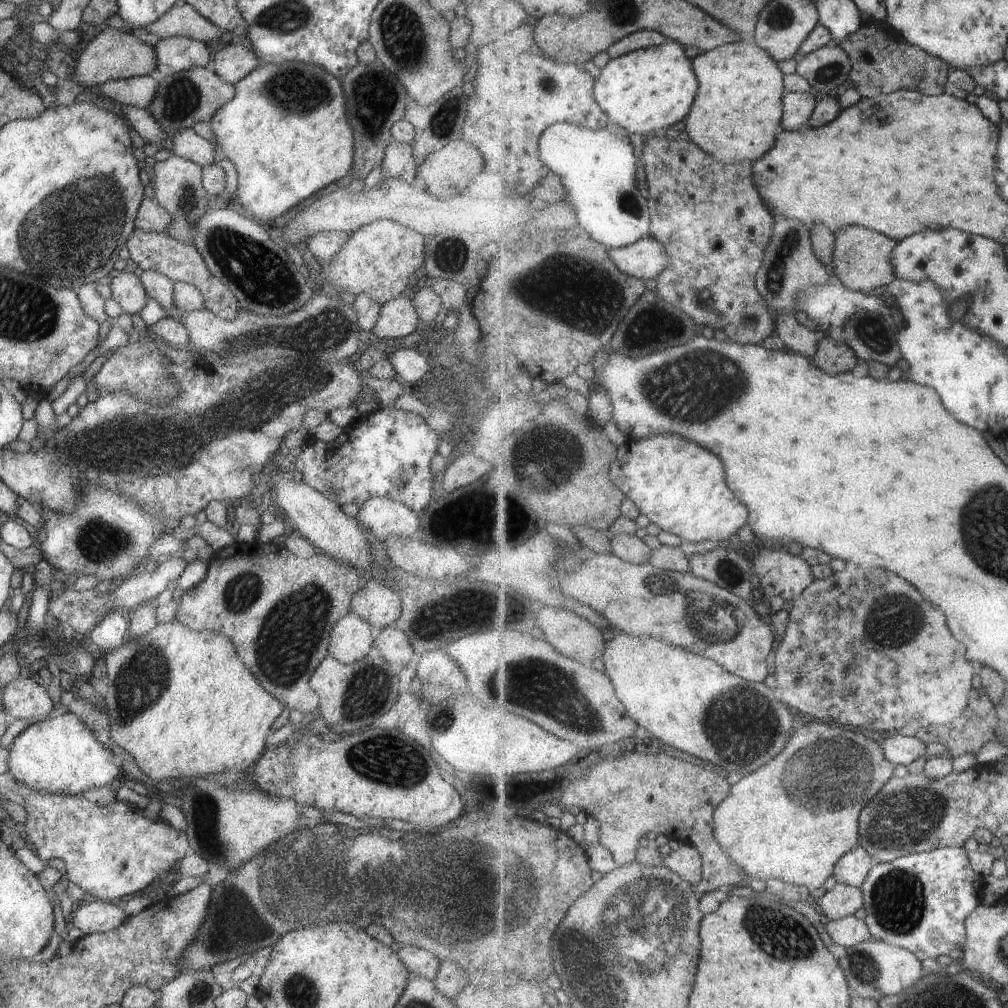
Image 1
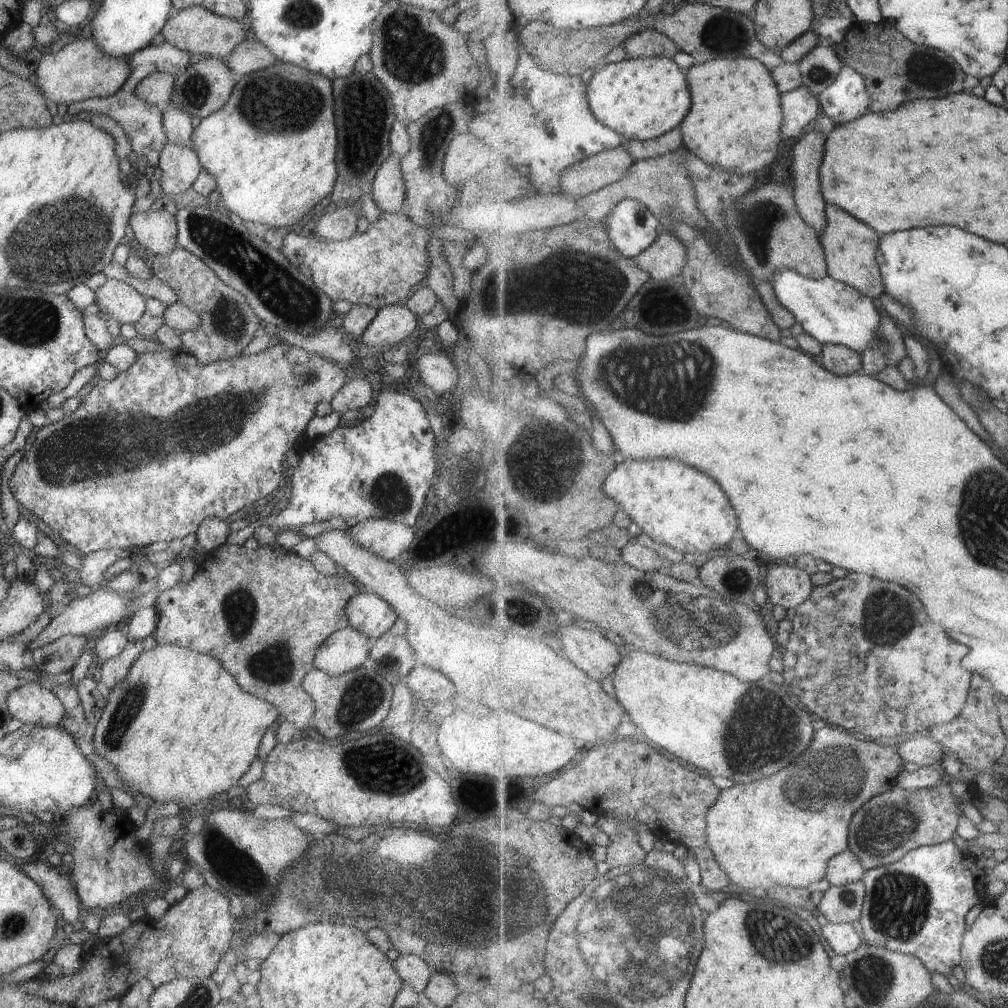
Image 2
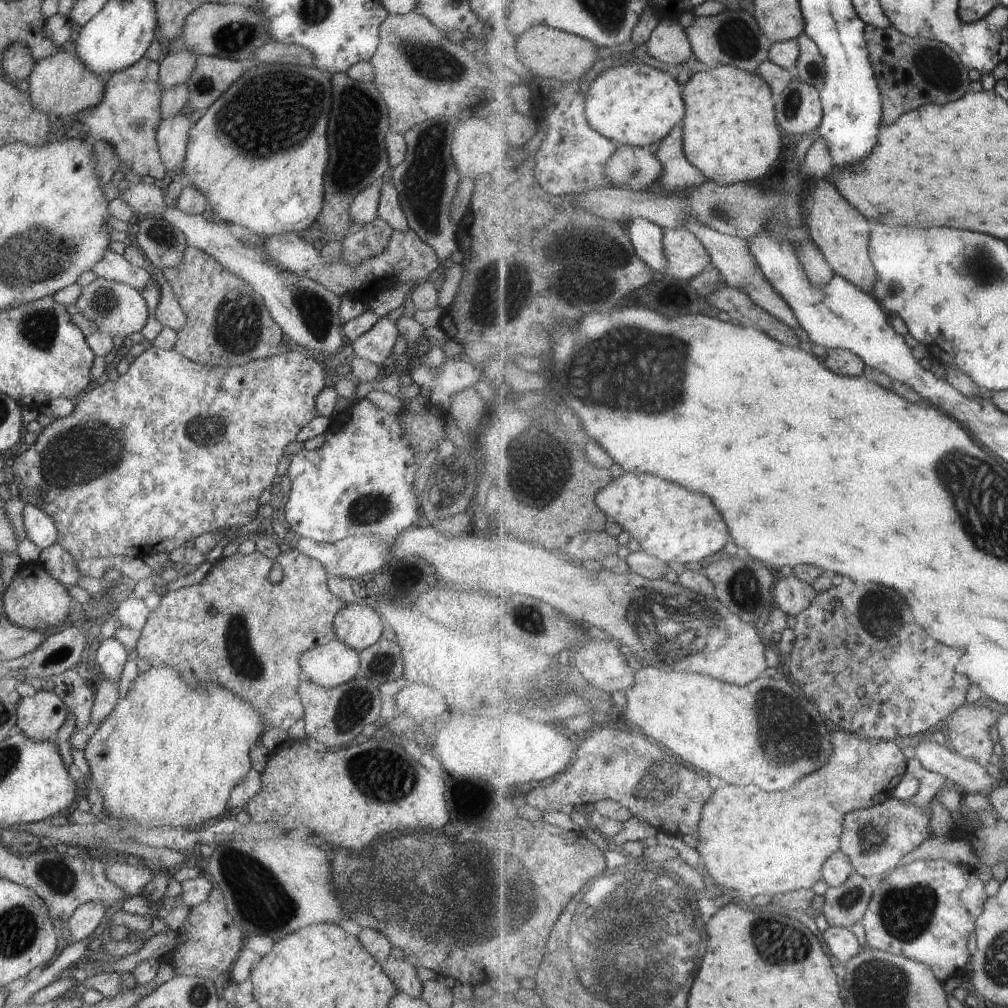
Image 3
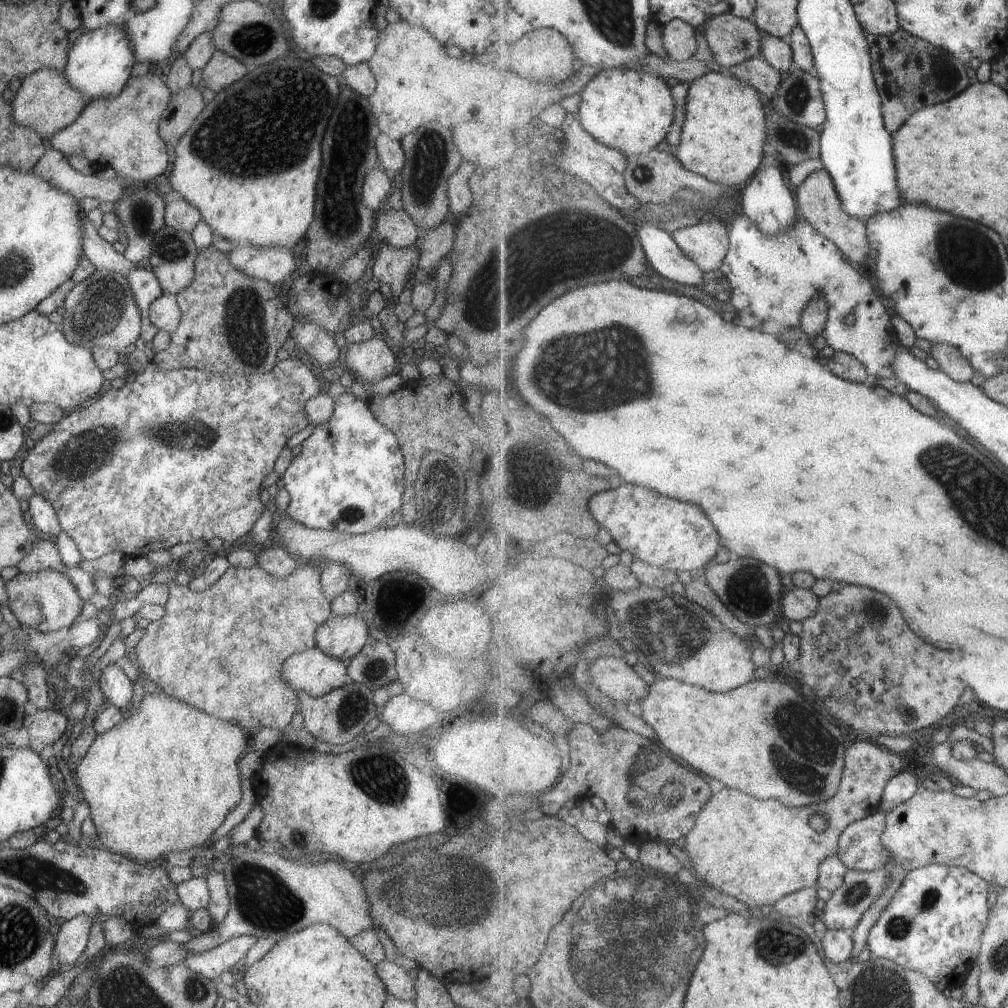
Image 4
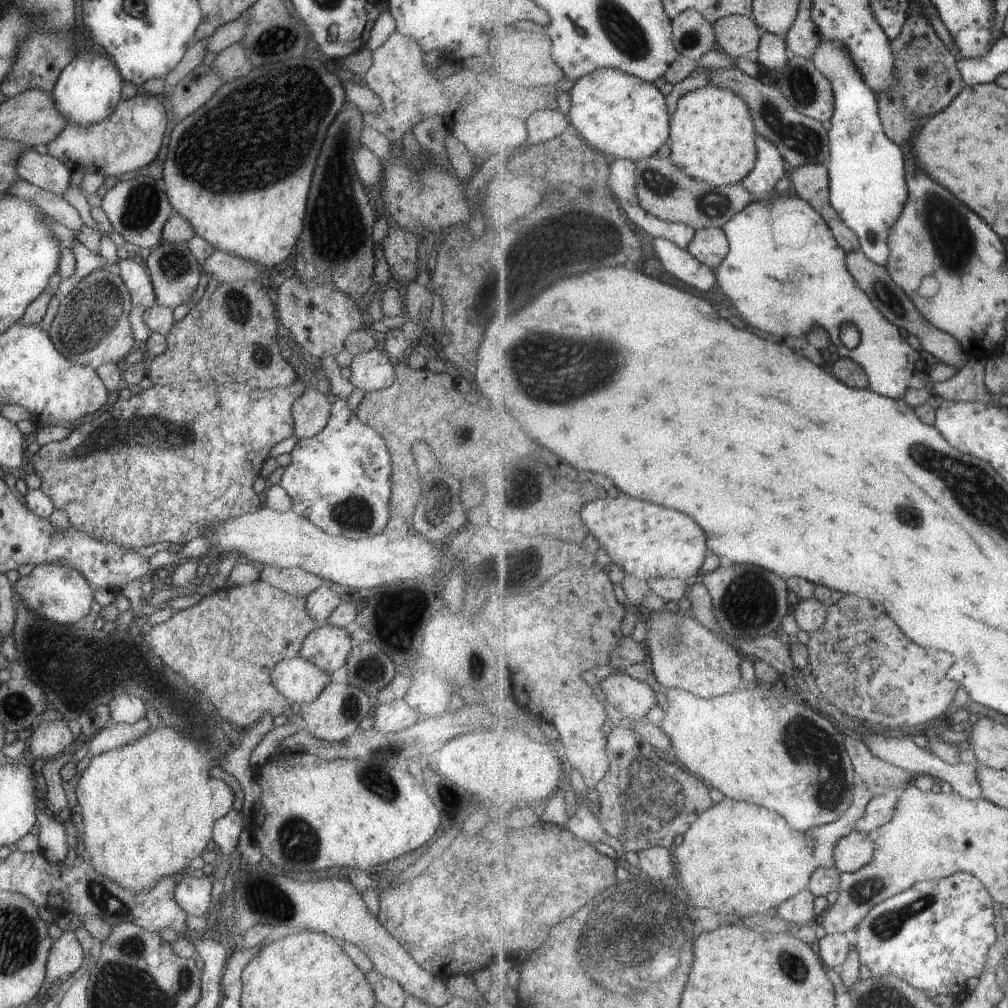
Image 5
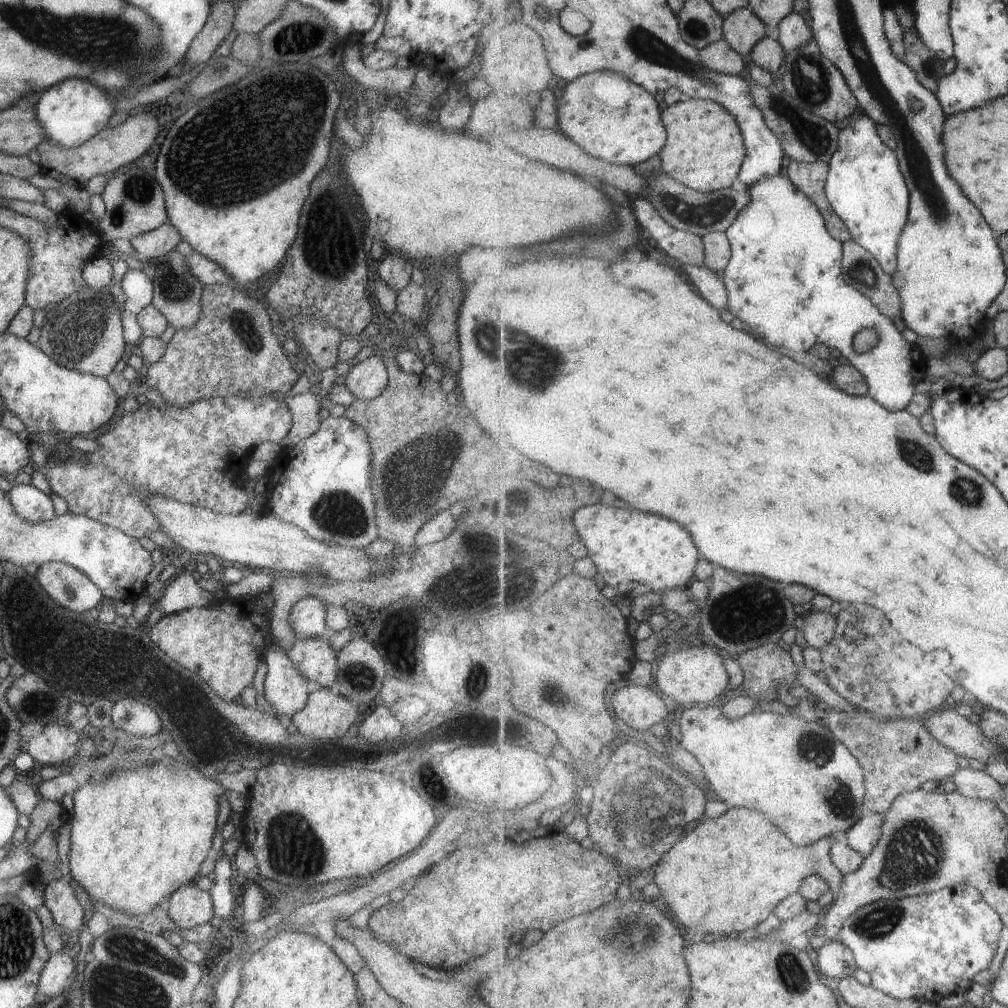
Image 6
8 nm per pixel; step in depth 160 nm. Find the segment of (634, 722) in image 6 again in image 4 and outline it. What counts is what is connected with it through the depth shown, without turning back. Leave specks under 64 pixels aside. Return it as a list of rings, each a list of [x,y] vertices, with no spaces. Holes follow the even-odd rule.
[[[601,657],[595,660],[595,662],[591,662],[589,676],[597,689],[621,706],[629,704],[629,702],[640,703],[650,695],[650,686],[629,666],[629,663],[625,659]]]

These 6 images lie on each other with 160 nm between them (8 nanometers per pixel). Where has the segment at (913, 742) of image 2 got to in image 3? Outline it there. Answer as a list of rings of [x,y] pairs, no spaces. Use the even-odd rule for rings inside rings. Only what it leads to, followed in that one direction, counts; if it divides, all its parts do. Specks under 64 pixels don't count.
[[[927,741],[915,746],[915,756],[927,771],[941,774],[946,779],[947,784],[958,785],[962,793],[983,793],[989,795],[993,789],[1001,784],[1001,781],[998,781],[975,759],[965,758],[955,751],[951,752],[949,747],[936,744],[933,741]]]

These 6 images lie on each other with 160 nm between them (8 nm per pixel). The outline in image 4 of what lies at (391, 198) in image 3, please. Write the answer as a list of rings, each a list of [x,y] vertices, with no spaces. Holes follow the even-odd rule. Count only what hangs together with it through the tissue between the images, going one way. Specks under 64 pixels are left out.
[[[399,209],[379,214],[374,220],[373,235],[382,244],[398,249],[412,246],[419,236],[419,230],[412,218]]]

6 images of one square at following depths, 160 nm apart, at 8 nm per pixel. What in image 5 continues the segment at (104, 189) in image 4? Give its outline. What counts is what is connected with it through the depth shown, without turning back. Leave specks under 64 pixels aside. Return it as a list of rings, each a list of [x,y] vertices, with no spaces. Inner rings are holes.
[[[29,147],[21,156],[19,156],[19,160],[17,160],[17,166],[15,166],[15,172],[17,172],[17,176],[19,179],[22,179],[27,184],[31,184],[33,186],[37,186],[50,194],[55,194],[56,196],[61,197],[62,194],[68,190],[70,190],[70,172],[71,168],[57,160],[57,158],[51,158],[51,156],[44,155],[41,156],[37,154],[33,150],[33,148]]]

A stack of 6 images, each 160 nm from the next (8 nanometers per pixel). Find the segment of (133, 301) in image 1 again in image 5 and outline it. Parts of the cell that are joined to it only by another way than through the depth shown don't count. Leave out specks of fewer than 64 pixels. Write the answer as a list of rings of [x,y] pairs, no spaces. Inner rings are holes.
[[[96,269],[84,276],[61,298],[47,330],[55,350],[69,362],[97,368],[105,362],[120,363],[136,347],[129,324],[129,292],[115,269]]]

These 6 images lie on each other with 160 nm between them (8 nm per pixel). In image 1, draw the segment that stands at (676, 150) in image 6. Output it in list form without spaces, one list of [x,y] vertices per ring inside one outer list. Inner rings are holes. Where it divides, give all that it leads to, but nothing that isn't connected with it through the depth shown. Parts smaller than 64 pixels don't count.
[[[751,39],[731,43],[725,47],[699,55],[692,60],[699,83],[698,95],[690,115],[684,121],[686,132],[695,144],[723,162],[757,160],[763,158],[777,140],[777,128],[784,115],[783,97],[786,92],[785,74],[768,52]]]

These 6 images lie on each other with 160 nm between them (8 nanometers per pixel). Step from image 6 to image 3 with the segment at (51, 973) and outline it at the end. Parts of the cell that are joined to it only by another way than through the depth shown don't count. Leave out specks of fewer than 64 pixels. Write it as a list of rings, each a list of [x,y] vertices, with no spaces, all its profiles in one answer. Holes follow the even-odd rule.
[[[98,901],[83,903],[75,908],[66,920],[66,927],[71,936],[71,944],[79,942],[83,938],[88,938],[94,932],[95,928],[99,926],[101,919],[107,913],[103,903],[99,903]]]

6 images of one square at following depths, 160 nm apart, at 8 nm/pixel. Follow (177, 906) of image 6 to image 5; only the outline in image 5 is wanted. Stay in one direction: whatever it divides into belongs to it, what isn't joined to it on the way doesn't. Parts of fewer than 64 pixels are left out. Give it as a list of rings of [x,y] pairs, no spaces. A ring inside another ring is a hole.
[[[210,876],[201,878],[183,878],[176,884],[172,898],[186,914],[201,917],[211,908],[212,879]]]

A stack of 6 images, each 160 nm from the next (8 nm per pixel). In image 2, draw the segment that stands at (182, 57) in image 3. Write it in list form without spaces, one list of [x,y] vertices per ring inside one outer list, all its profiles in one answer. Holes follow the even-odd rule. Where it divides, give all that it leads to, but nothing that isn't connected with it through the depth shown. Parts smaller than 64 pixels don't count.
[[[149,74],[135,86],[133,94],[137,101],[145,102],[147,105],[162,106],[171,97],[173,78],[174,76],[171,74]]]

